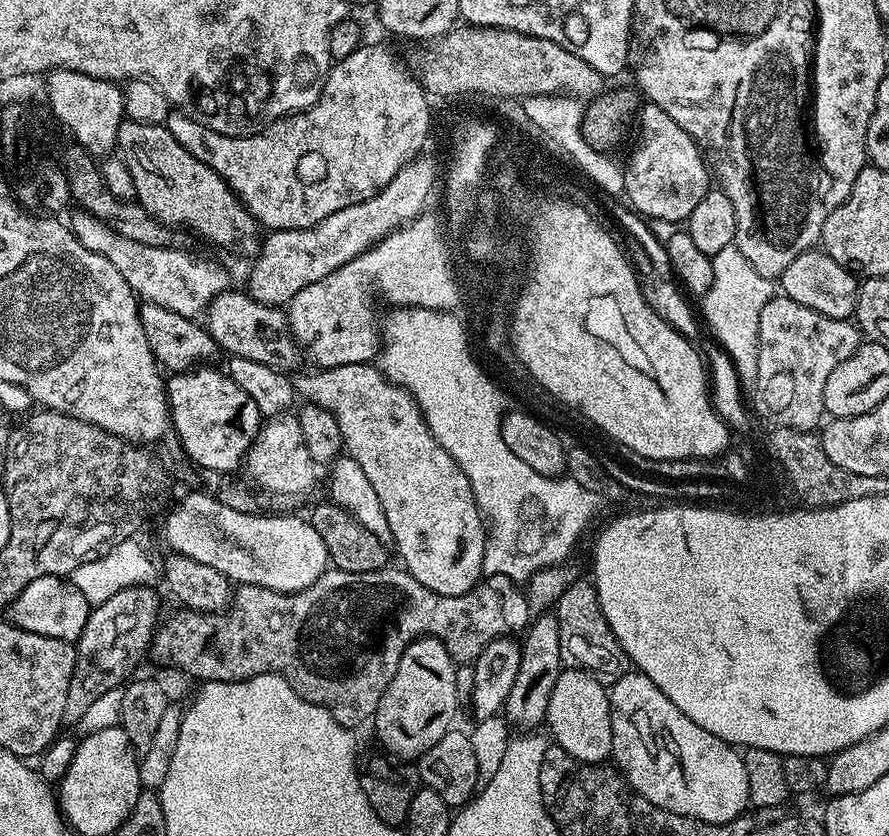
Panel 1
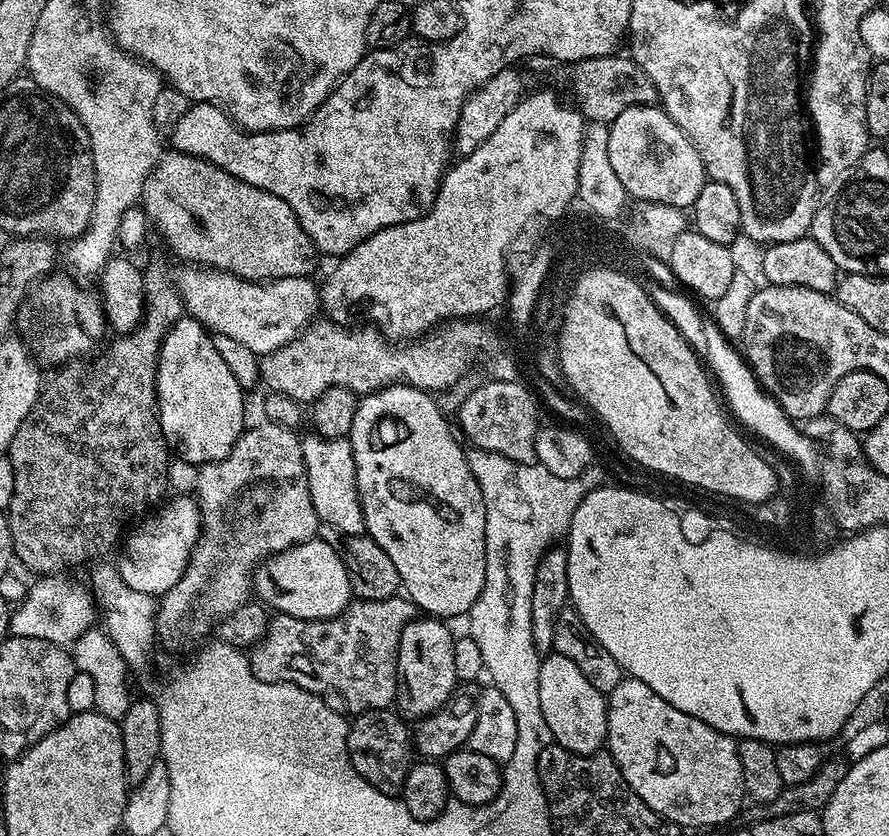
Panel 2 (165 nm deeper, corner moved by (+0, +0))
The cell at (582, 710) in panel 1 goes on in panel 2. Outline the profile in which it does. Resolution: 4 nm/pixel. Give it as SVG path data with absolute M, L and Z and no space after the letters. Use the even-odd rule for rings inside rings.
M553 651L540 661L538 670L538 702L542 706L542 718L546 718L546 726L550 726L553 741L562 745L574 754L594 754L605 747L608 739L608 701L605 693L594 690L594 685L562 654Z

